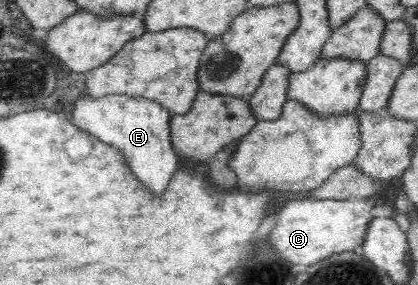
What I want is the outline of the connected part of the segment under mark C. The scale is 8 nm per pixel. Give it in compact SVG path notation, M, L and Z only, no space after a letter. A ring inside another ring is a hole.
M304 197L302 200L286 202L273 215L275 217L275 229L269 235L271 247L279 257L283 257L283 259L287 259L291 263L303 263L303 265L311 265L311 263L315 263L319 259L329 257L331 253L353 251L366 236L367 226L373 217L371 209L373 209L373 203L361 198L347 198L341 201L336 199L307 199Z

